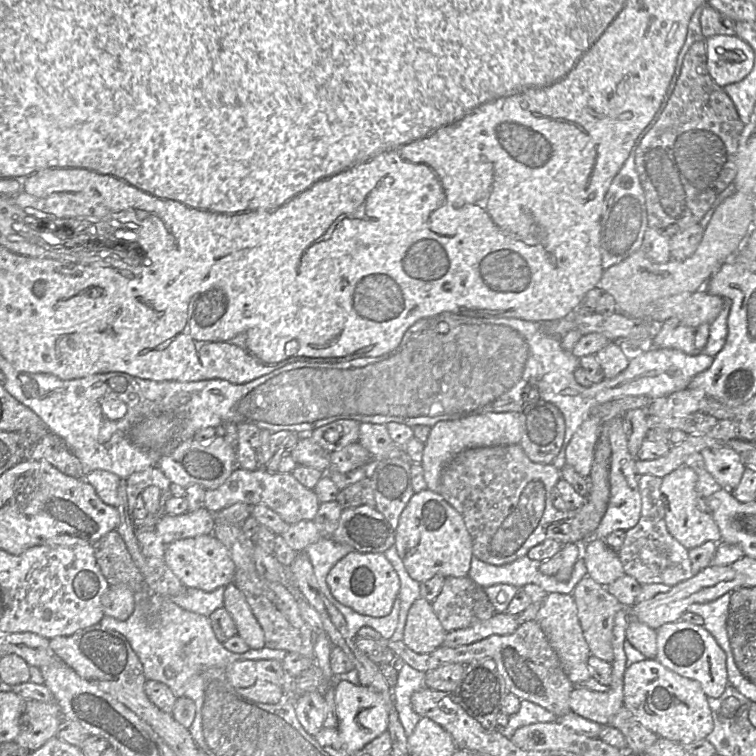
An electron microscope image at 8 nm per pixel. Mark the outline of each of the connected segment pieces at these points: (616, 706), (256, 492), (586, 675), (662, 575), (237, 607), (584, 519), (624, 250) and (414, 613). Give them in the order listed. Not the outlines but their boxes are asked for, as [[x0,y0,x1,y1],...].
[[570,611,629,725],[203,468,320,525],[534,593,591,684],[617,475,694,586],[223,584,264,650],[438,425,610,565],[600,150,649,270],[402,598,446,654]]

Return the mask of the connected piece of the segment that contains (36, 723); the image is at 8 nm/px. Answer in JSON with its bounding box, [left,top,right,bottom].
[14,699,62,752]

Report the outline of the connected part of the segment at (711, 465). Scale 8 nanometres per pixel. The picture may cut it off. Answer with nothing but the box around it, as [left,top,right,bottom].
[701,447,746,490]

